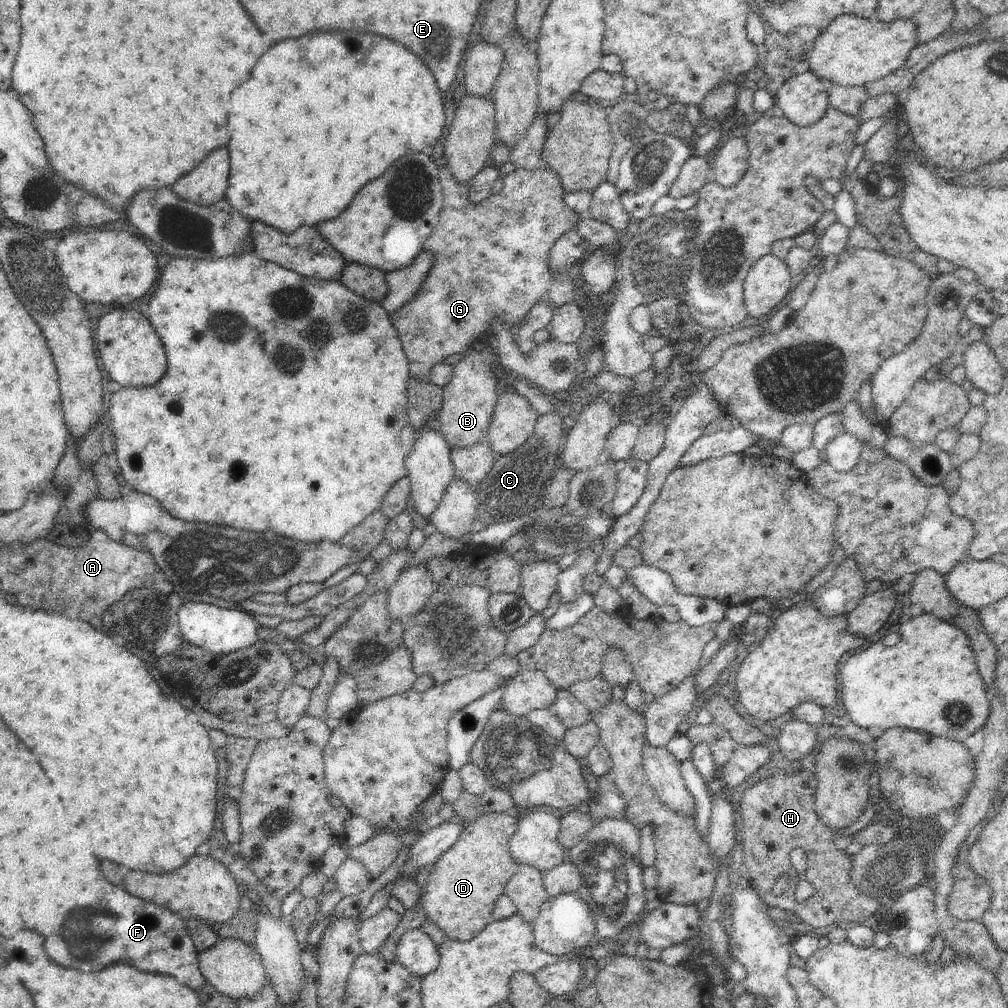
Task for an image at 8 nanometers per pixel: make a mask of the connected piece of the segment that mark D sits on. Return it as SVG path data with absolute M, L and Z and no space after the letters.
M507 813L482 814L471 822L458 837L452 848L449 848L435 862L426 884L426 893L419 900L430 921L435 922L452 941L469 941L486 928L491 922L490 914L494 902L504 892L507 882L521 869L510 854L509 844L513 834L518 830L519 819Z

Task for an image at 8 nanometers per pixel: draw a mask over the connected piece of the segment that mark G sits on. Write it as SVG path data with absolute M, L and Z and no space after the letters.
M446 165L440 169L439 179L443 186L443 206L433 233L423 246L424 251L437 256L437 261L429 270L416 298L390 315L407 354L410 376L421 383L431 382L430 370L434 364L444 363L451 354L468 350L481 334L488 335L490 319L500 317L514 326L520 324L523 316L540 299L548 299L553 311L564 303L581 300L575 294L573 274L564 271L552 275L547 265L549 250L554 242L562 233L574 229L575 224L583 218L562 201L564 190L556 171L548 167L536 171L519 167L515 172L502 175L494 194L477 205L469 202L470 185L461 185Z

